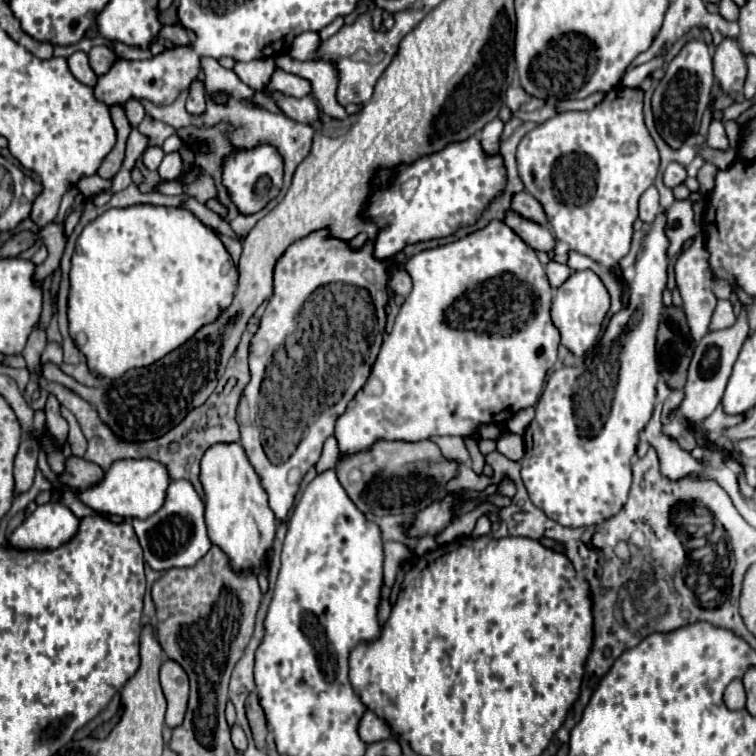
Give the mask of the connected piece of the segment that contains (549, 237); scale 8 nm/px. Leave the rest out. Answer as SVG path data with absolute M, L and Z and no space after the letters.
M506 213L506 221L504 221L514 233L518 233L534 251L544 251L550 253L556 247L556 237L552 235L550 227L538 225L534 221L528 221L524 217L520 217L518 213Z

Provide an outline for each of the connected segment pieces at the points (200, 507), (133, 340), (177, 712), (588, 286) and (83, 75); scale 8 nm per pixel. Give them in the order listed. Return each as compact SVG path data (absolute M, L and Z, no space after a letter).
M180 479L172 481L164 507L150 515L148 519L132 519L132 527L142 545L144 559L154 571L168 571L174 567L192 567L196 565L212 547L208 539L208 529L204 523L204 501L192 487L192 483Z
M134 205L134 207L124 207L124 209L108 209L100 217L96 217L92 223L88 223L78 241L76 249L72 255L72 267L70 267L70 291L68 291L68 325L70 325L70 337L74 345L82 351L86 357L88 367L100 375L100 377L110 377L116 379L124 375L124 371L134 369L134 367L146 367L152 365L154 361L162 359L182 343L186 343L200 327L214 323L220 317L220 311L224 307L230 307L234 291L236 291L236 281L238 281L238 269L232 263L230 253L222 245L220 237L204 225L200 219L196 219L190 211L178 209L178 207L154 207L154 205Z
M164 661L160 667L162 691L168 701L166 725L170 729L178 727L184 721L188 705L188 675L176 661Z
M576 271L556 289L552 303L552 323L560 329L562 345L576 357L582 357L598 339L602 321L610 309L610 295L594 271Z
M78 51L78 53L70 55L70 57L68 57L68 65L70 65L72 75L74 75L80 83L84 83L84 85L88 85L88 87L94 87L94 85L96 85L98 75L96 75L96 73L92 71L92 67L88 65L88 55L86 55L86 53Z

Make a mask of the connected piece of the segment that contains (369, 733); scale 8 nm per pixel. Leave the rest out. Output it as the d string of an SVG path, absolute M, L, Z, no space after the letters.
M366 711L362 721L360 721L360 737L366 743L376 743L382 739L388 739L392 735L388 723L384 723L384 719L380 719L374 711Z

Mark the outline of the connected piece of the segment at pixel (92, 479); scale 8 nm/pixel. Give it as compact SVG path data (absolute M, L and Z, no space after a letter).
M70 457L66 461L66 471L60 477L60 481L66 483L68 487L82 489L82 491L94 487L102 479L104 479L104 469L100 469L96 463L90 463L80 457Z

